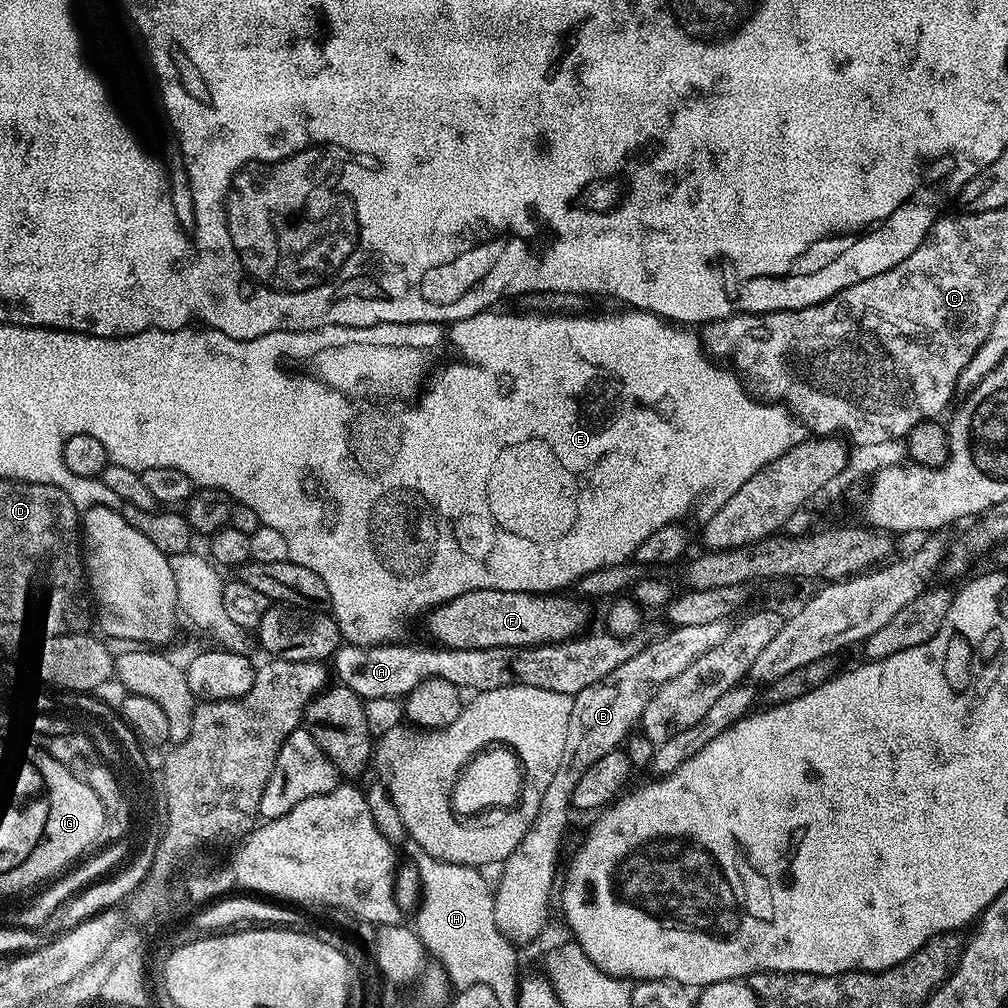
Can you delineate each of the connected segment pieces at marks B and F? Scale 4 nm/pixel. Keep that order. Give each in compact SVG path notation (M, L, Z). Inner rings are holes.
M727 619L703 623L702 626L673 627L661 640L645 643L644 649L630 662L622 662L618 670L610 670L606 678L586 686L586 690L572 697L570 723L566 725L566 746L562 758L556 761L550 786L542 796L537 814L527 825L528 833L520 845L508 856L500 881L494 884L494 920L498 930L510 941L522 946L532 940L548 924L548 907L552 904L552 883L556 880L556 863L560 860L560 847L568 832L568 815L574 812L572 795L574 786L598 762L598 758L617 751L628 736L628 731L639 725L642 714L654 694L670 678L678 678L690 662L702 658L706 650L714 650L726 638L730 624Z
M470 590L427 613L428 632L439 647L458 650L560 644L581 635L588 620L588 612L583 608L585 605L571 595L564 595L568 594Z

